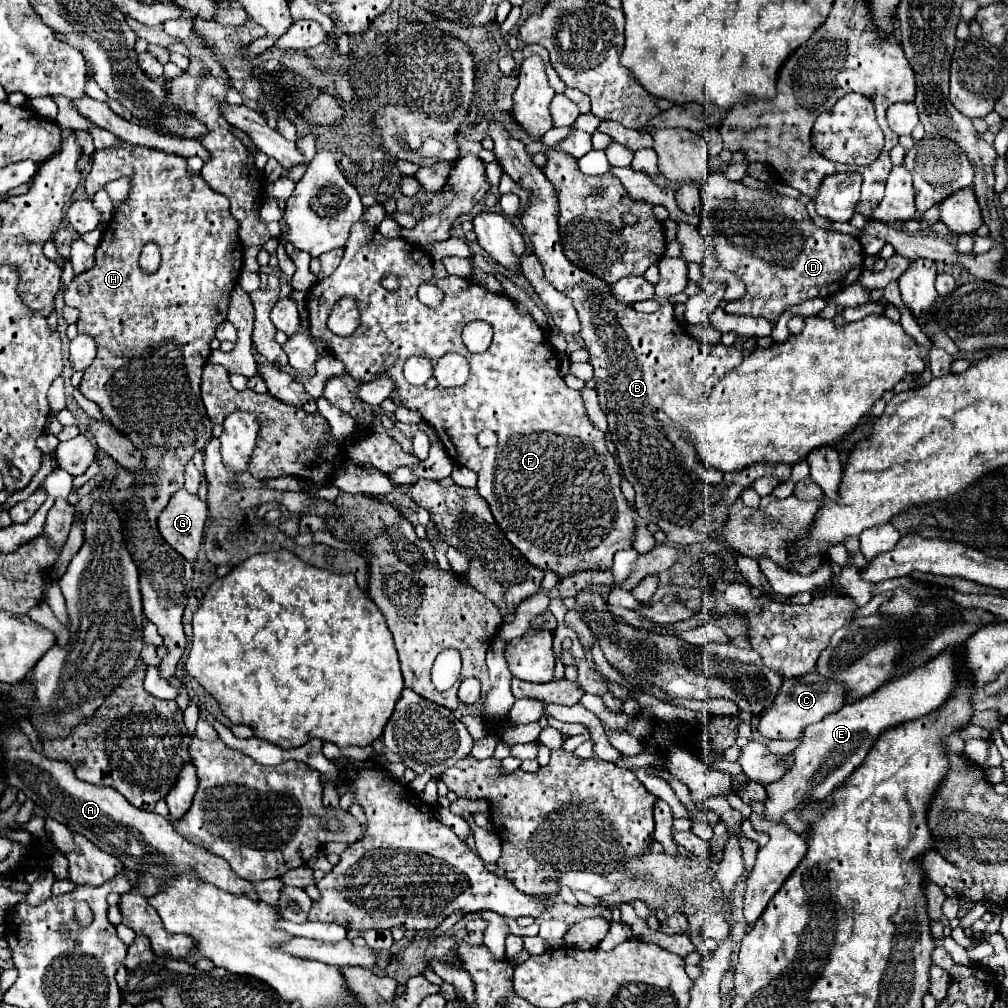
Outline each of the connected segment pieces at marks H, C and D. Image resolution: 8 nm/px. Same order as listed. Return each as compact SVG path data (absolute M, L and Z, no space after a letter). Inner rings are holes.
M123 142L117 148L101 148L93 154L91 170L85 178L85 190L93 196L107 182L121 176L131 178L129 198L115 210L113 218L103 230L103 238L97 246L95 266L75 276L65 290L65 304L79 308L79 332L87 332L97 340L97 356L85 370L81 380L81 394L95 402L103 416L121 430L133 446L143 454L143 468L133 472L119 468L109 486L111 506L123 522L125 546L139 568L139 588L143 598L145 616L159 628L165 640L167 656L161 660L161 678L169 680L175 674L175 666L187 646L181 616L187 596L191 594L193 568L191 562L177 554L157 530L157 514L165 508L173 492L183 488L183 466L193 458L197 450L203 450L211 440L211 420L205 414L201 402L201 370L209 360L209 342L215 338L215 330L227 320L229 294L237 282L237 272L243 270L243 244L239 242L237 222L229 212L229 200L209 190L205 180L187 174L187 162L181 156L165 154L145 146L133 146ZM145 242L157 242L161 246L161 261L157 272L145 274L139 268L141 248ZM87 282L91 292L79 296L79 284Z
M817 672L803 674L799 678L785 678L783 686L779 688L779 694L775 696L773 706L761 712L757 732L767 740L797 740L805 726L821 722L825 714L831 714L839 710L845 704L843 686L833 682L831 678L825 678Z
M717 170L707 176L701 188L701 236L713 244L715 256L721 268L735 272L745 282L745 296L735 302L727 302L725 312L743 316L763 316L769 322L777 322L781 312L791 304L799 304L811 298L827 298L835 292L851 286L863 270L863 248L855 236L827 232L817 228L809 218L805 206L797 200L781 196L775 190L755 190L743 182L729 180L725 172Z

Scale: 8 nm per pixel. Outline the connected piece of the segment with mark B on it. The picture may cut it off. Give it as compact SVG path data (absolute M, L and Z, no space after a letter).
M489 120L487 124L487 134L495 144L493 150L503 172L529 194L521 224L545 270L545 280L555 290L567 294L579 314L581 338L589 352L589 364L595 370L593 380L597 382L599 404L607 414L623 476L635 488L637 514L643 520L655 522L667 534L669 542L681 546L705 542L713 532L725 526L729 508L757 478L773 474L783 482L791 474L791 466L783 464L755 464L735 474L711 470L701 464L695 448L687 444L685 434L661 410L663 398L671 392L685 394L693 400L705 390L711 390L727 370L741 364L743 352L737 346L721 344L705 344L705 350L701 350L701 342L683 332L683 326L675 318L673 304L663 302L659 310L651 314L637 312L631 304L623 304L611 294L611 284L575 266L563 254L555 188L535 164L531 166L531 158L521 140L513 138L499 120Z

